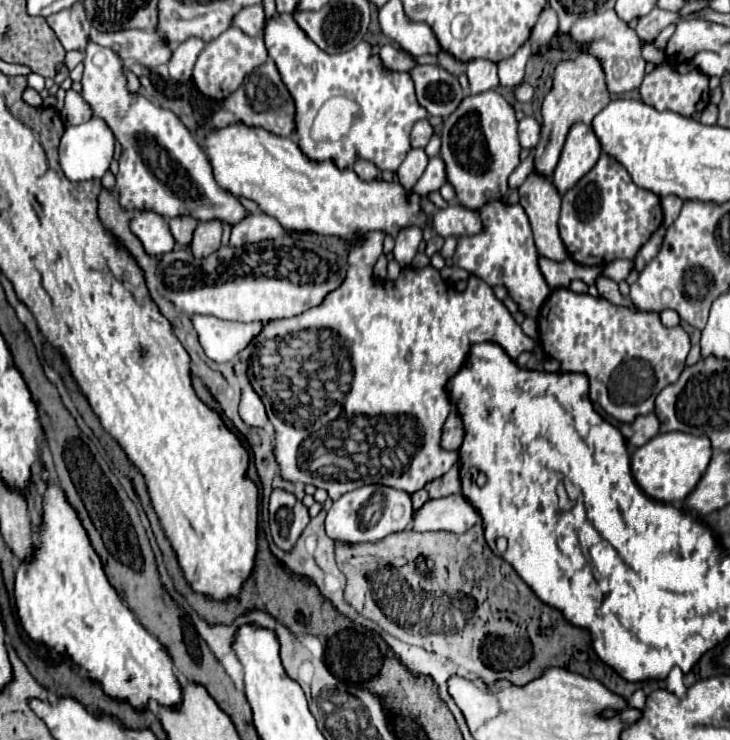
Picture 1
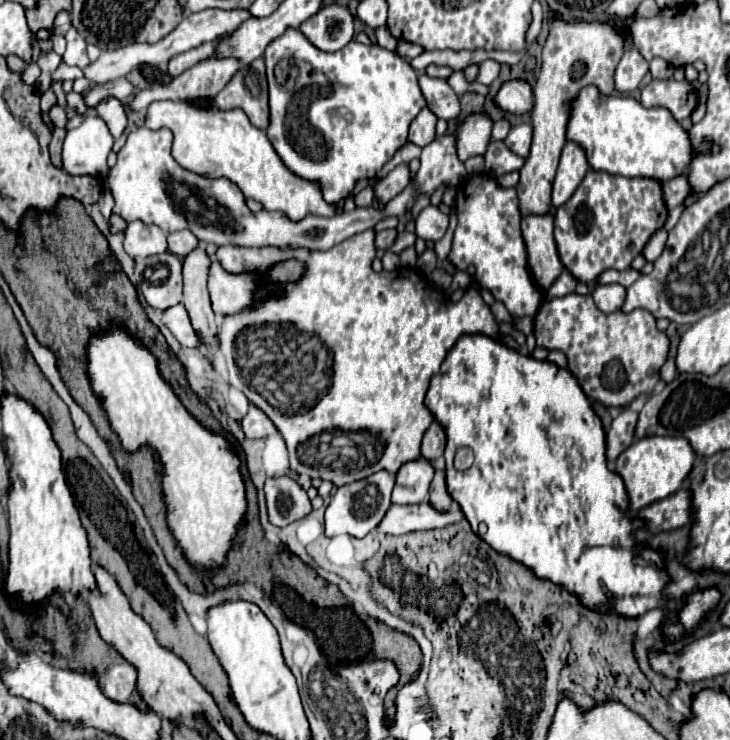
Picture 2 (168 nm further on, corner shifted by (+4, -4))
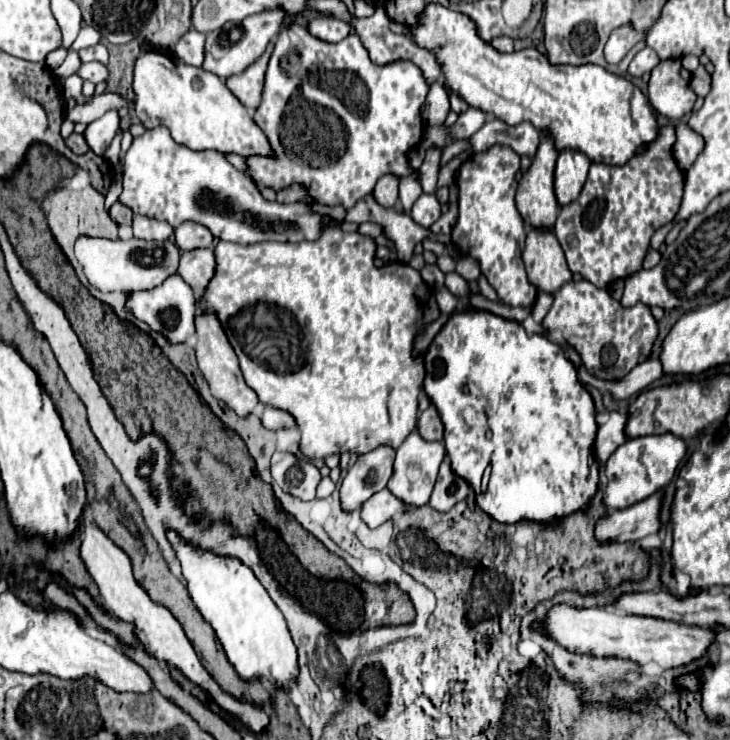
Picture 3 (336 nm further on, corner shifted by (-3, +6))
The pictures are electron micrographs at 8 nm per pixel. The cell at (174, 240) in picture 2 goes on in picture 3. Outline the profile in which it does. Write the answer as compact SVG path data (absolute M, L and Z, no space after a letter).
M184 222L176 228L176 246L184 252L184 250L194 250L194 248L210 248L214 236L210 234L210 230L202 224L196 222Z

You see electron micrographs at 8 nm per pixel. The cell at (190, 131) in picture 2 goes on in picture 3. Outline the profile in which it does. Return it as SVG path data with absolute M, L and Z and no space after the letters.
M142 52L134 62L134 74L132 74L132 90L134 90L134 110L144 128L156 128L158 124L166 126L172 134L172 138L178 144L184 144L192 150L218 150L218 152L234 152L240 156L250 154L270 154L270 144L266 142L266 136L258 126L254 126L254 120L250 118L248 110L230 94L226 84L216 76L202 68L186 66L184 62L174 62L166 54L160 52Z

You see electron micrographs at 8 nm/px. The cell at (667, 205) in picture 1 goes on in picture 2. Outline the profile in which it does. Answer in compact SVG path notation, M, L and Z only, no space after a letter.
M671 180L671 184L663 184L663 200L667 204L667 210L679 206L687 194L689 194L689 182L685 180Z

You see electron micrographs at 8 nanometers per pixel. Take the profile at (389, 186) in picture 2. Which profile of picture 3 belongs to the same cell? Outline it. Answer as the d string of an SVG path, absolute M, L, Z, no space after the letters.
M382 176L372 192L376 202L384 208L392 208L398 200L398 178L396 176Z

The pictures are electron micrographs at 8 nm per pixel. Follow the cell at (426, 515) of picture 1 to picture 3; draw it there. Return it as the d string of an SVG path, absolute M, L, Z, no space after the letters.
M380 490L376 494L372 494L362 506L360 506L360 518L370 526L376 528L382 522L390 520L392 516L404 512L406 506L402 506L402 502L398 502L398 498L394 498L394 494L390 494L388 490Z

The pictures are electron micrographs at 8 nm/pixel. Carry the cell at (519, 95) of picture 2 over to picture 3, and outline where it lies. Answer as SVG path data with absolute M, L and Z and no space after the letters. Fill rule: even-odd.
M426 4L418 22L410 26L410 38L416 46L434 54L436 62L444 74L444 88L458 94L470 106L480 108L482 112L490 112L496 118L504 120L510 126L530 122L540 132L548 132L556 150L578 150L584 152L590 162L602 162L610 166L626 164L636 148L642 144L650 144L658 136L658 122L648 104L648 98L636 88L630 80L606 72L596 64L552 64L542 52L536 48L524 48L518 52L498 52L490 42L484 42L478 36L476 24L470 16L462 12L448 10L442 4ZM562 118L574 118L574 130L562 130Z

